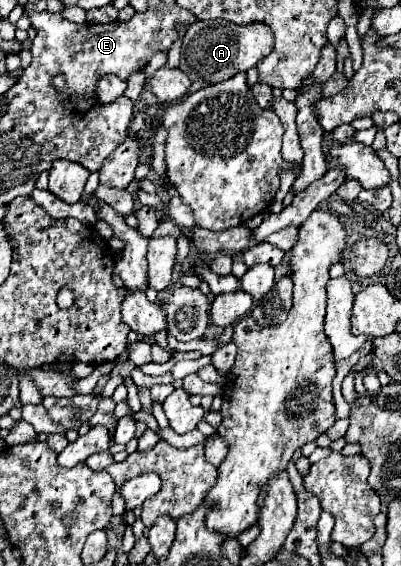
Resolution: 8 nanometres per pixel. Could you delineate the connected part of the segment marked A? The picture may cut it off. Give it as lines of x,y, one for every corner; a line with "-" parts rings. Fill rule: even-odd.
205,20
195,22
183,36
181,64
179,68
189,76
189,80
205,80
209,84
225,82
237,72
245,72
255,66
261,58
269,56
273,50
273,32
265,24
237,26
225,20

